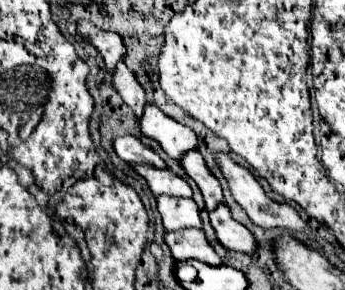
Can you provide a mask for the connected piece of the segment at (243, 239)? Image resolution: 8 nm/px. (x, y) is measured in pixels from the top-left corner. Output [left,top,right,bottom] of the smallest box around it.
[209,203,257,253]

